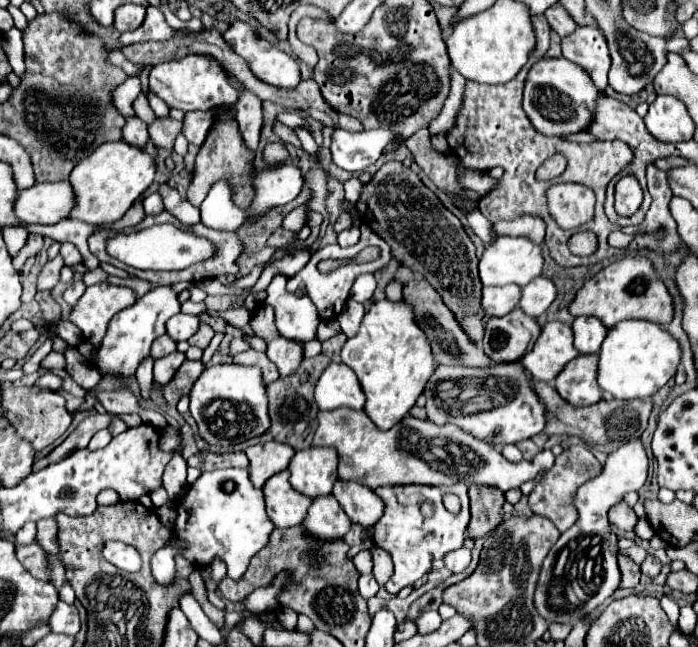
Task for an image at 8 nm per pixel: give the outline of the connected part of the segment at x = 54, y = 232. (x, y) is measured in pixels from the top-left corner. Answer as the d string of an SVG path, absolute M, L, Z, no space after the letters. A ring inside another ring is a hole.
M64 219L55 225L25 223L25 229L30 234L50 237L60 243L73 243L79 249L83 264L88 271L99 266L99 260L90 252L87 242L89 236L97 231L98 225L87 224L77 219Z

